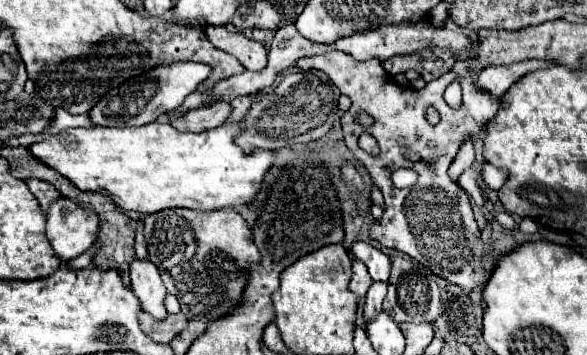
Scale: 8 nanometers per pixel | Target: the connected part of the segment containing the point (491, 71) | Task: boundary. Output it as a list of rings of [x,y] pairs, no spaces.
[[[523,60],[523,62],[513,62],[513,64],[493,64],[493,66],[485,66],[479,72],[479,80],[477,84],[491,92],[493,96],[503,96],[519,78],[523,78],[525,74],[539,70],[539,68],[547,68],[547,66],[557,66],[559,62],[553,60]]]

